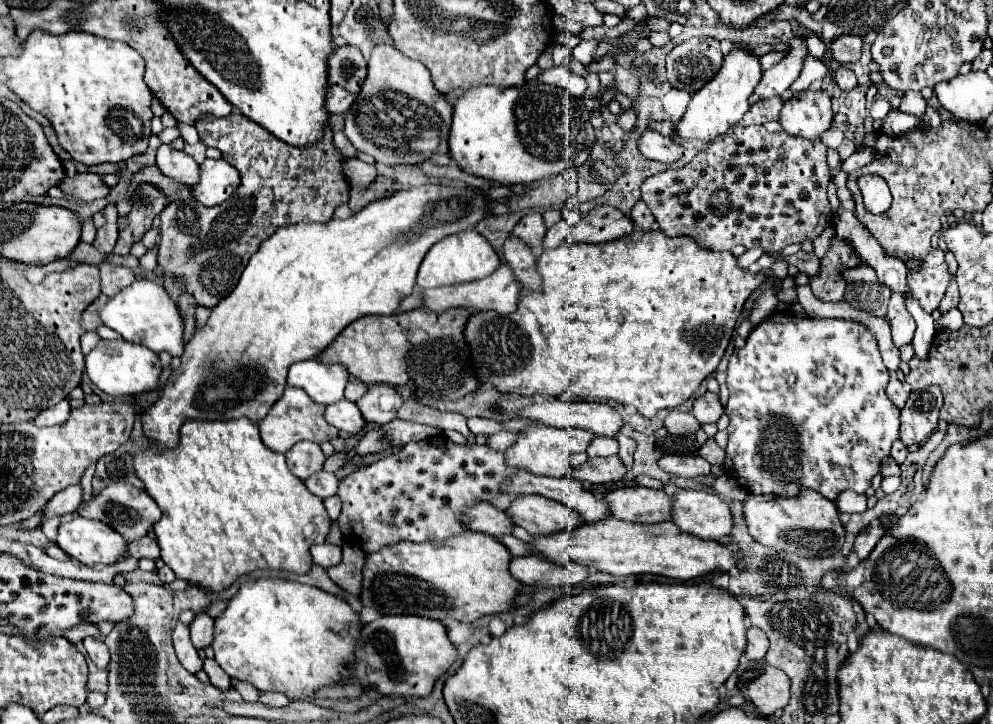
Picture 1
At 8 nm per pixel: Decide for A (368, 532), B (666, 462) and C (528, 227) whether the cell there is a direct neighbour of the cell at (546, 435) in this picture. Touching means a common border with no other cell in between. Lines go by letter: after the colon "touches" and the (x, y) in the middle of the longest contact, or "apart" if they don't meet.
A: touches (505, 462)
B: apart
C: apart

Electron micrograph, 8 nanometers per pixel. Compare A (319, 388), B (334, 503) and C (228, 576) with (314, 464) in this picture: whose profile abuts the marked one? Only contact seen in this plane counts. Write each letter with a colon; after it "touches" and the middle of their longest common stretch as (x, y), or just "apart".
A: apart
B: apart
C: touches (290, 470)

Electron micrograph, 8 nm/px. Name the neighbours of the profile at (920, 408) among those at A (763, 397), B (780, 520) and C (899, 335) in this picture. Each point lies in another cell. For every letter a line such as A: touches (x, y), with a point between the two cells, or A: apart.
A: touches (899, 423)
B: apart
C: apart

